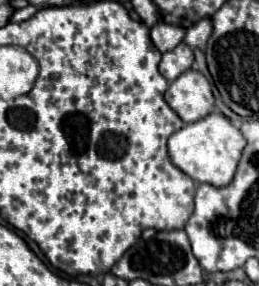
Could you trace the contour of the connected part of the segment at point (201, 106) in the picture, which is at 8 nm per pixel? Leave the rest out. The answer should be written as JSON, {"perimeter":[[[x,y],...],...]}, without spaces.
{"perimeter":[[[188,69],[178,79],[174,79],[164,99],[184,123],[200,121],[200,117],[206,117],[214,107],[210,83],[200,71],[194,69]]]}

